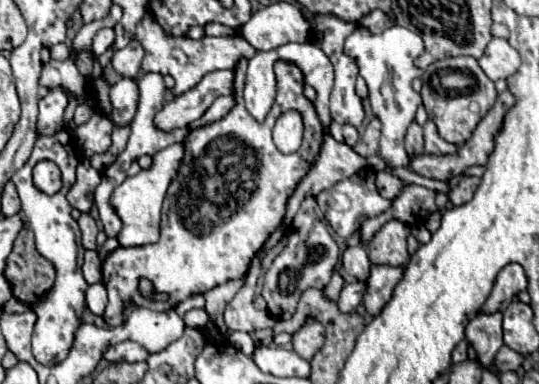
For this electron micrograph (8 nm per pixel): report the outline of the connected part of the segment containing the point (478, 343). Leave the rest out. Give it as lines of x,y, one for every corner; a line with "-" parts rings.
478,313
466,325
466,339
474,347
484,367
490,367
498,347
502,347
502,313

